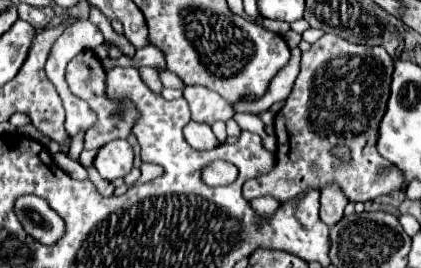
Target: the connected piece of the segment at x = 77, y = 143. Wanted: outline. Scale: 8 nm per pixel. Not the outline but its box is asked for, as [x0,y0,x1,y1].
[68,131,85,161]

